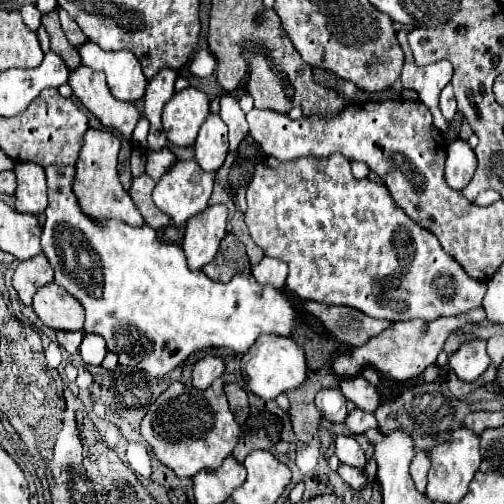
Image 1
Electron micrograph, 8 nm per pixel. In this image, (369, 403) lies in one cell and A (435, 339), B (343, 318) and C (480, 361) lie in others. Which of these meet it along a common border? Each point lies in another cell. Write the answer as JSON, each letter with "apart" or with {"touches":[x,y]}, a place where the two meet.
{"A":{"touches":[351,377]},"B":"apart","C":"apart"}

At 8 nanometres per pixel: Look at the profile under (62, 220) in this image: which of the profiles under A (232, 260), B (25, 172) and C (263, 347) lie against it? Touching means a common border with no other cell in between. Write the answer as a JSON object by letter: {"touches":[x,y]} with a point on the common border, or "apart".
{"A":{"touches":[224,281]},"B":{"touches":[46,189]},"C":{"touches":[263,334]}}

